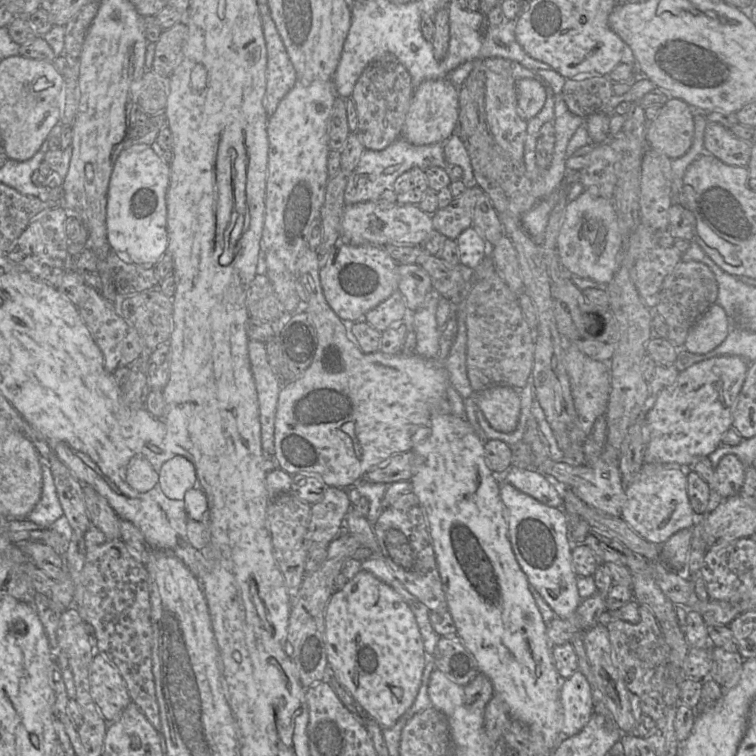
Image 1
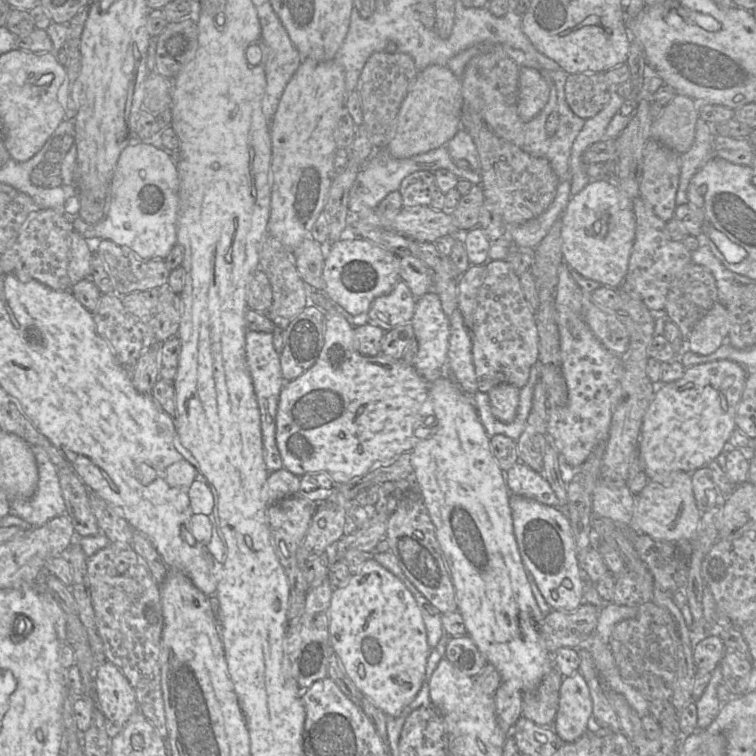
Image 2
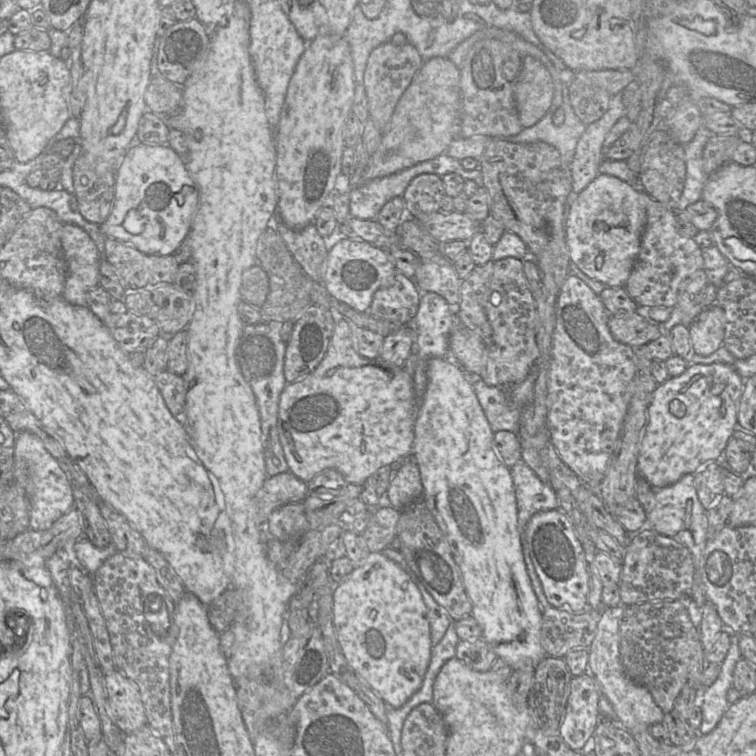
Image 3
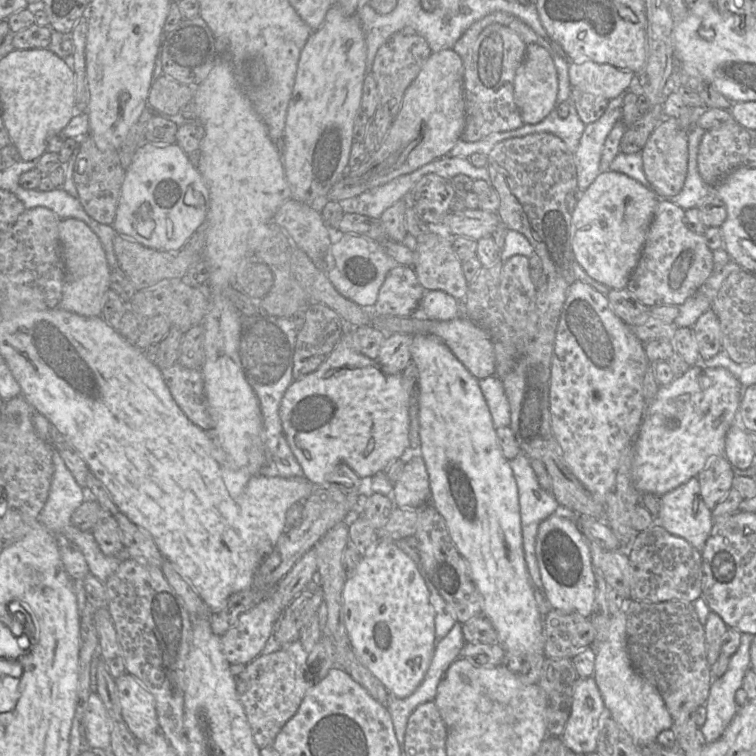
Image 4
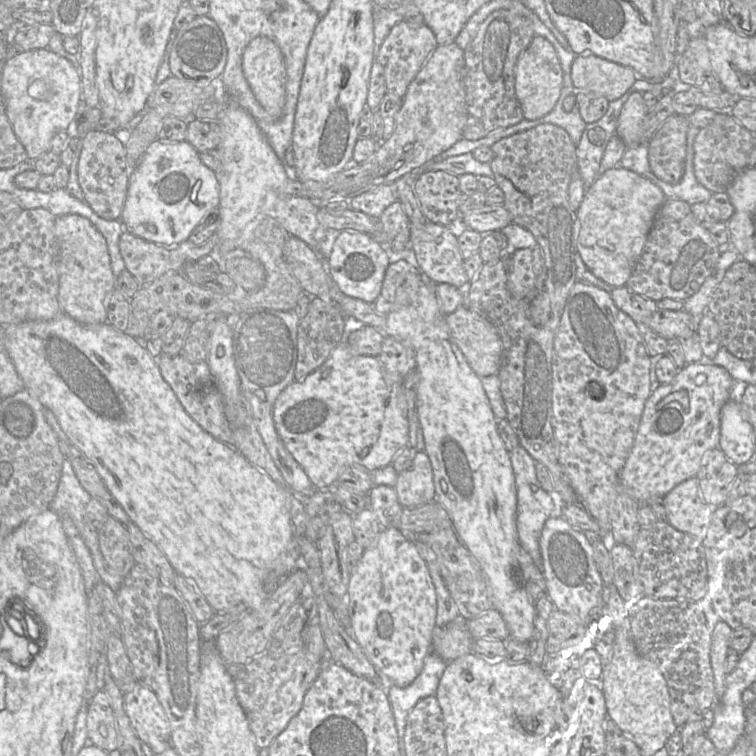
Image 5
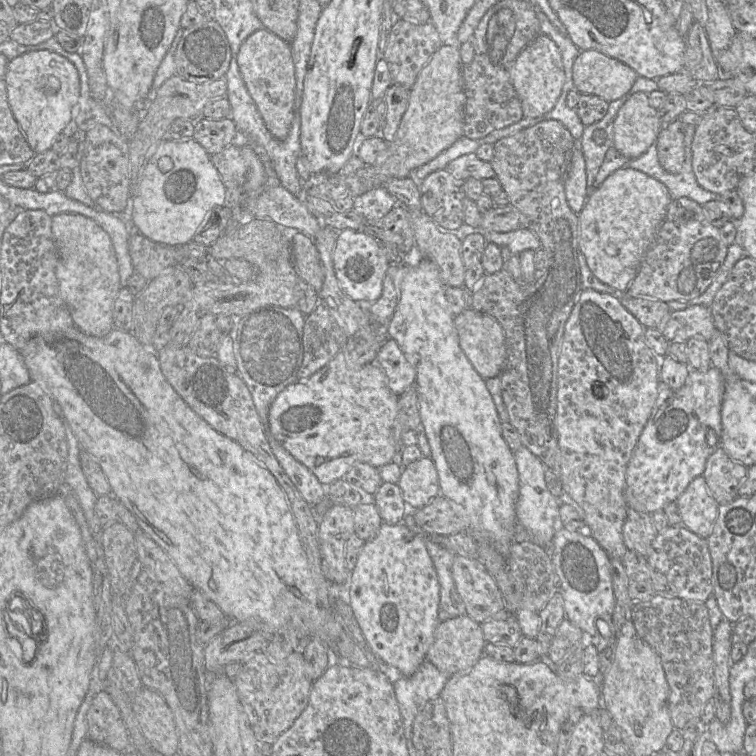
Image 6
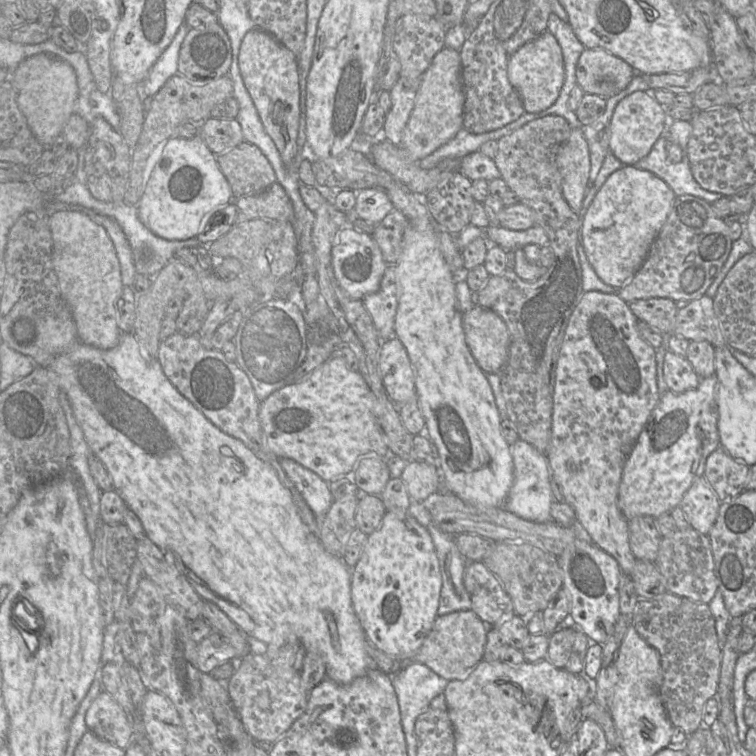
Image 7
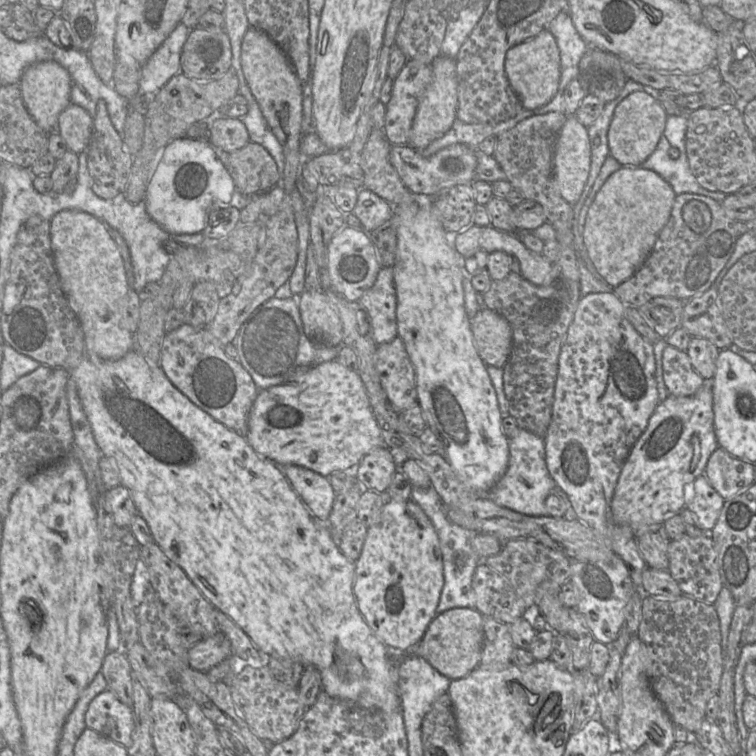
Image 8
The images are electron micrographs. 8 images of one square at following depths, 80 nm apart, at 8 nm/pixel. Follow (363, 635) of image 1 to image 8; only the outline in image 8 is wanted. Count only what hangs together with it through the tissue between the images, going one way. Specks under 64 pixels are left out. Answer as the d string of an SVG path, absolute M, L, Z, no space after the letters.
M412 500L387 502L378 522L368 528L362 552L353 564L353 595L371 632L390 652L408 652L422 640L435 618L443 584L442 553L431 520Z

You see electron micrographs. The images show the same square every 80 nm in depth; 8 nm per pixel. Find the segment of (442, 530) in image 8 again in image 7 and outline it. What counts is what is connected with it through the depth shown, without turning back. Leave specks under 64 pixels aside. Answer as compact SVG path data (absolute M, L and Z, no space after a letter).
M411 498L408 514L428 530L438 557L442 587L437 615L470 610L472 603L463 582L468 561L459 552L455 535L437 528L432 522L430 511L421 502L413 501Z

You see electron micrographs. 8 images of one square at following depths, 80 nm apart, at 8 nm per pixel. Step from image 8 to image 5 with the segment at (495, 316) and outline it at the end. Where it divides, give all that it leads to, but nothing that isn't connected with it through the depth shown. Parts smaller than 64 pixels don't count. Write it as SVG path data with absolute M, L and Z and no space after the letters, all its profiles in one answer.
M467 306L446 315L446 322L454 342L474 373L480 378L497 375L503 346L493 323Z

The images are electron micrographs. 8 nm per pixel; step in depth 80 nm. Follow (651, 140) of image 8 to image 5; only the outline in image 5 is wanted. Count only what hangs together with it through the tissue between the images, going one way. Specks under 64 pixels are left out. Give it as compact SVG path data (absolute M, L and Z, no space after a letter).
M639 92L631 94L623 105L617 123L616 134L628 148L642 143L642 124L647 113L643 94Z

